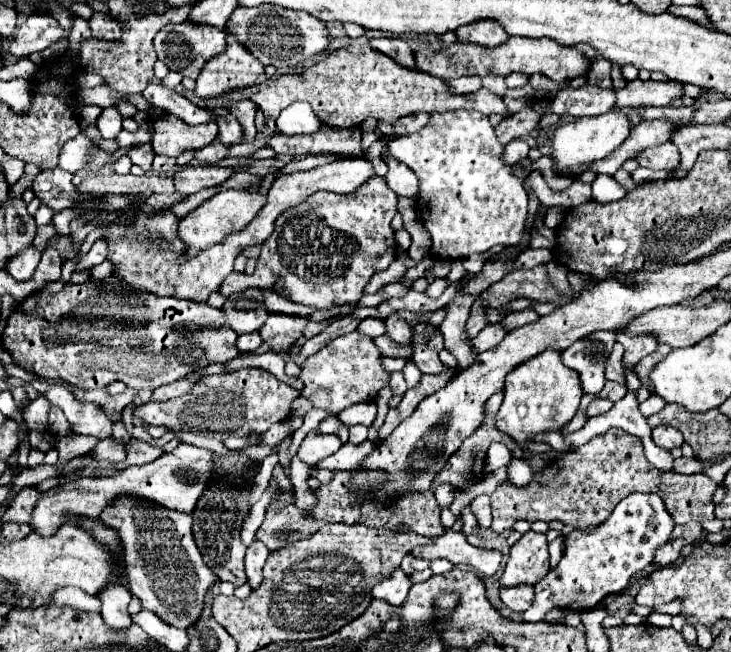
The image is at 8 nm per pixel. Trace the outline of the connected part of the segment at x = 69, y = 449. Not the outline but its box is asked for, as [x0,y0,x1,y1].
[56,433,100,461]

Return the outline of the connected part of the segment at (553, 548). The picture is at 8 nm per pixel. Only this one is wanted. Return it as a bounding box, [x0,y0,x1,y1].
[550,537,564,571]

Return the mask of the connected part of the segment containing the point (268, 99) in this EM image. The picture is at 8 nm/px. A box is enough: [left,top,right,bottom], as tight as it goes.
[252,45,510,127]

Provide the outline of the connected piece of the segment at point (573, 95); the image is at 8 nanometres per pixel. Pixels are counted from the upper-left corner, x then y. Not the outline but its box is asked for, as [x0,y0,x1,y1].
[542,85,614,117]

